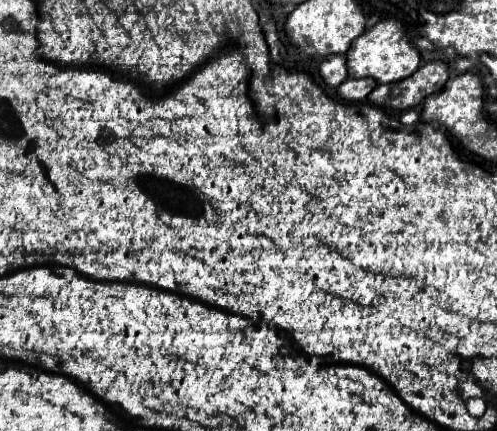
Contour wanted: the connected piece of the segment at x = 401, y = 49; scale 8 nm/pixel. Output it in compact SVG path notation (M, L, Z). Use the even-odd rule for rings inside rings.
M381 20L373 28L365 30L359 38L355 38L351 48L345 52L345 58L347 58L349 78L337 88L337 94L349 102L363 102L377 84L391 84L411 76L421 62L419 52L411 46L403 24L399 24L397 20Z

